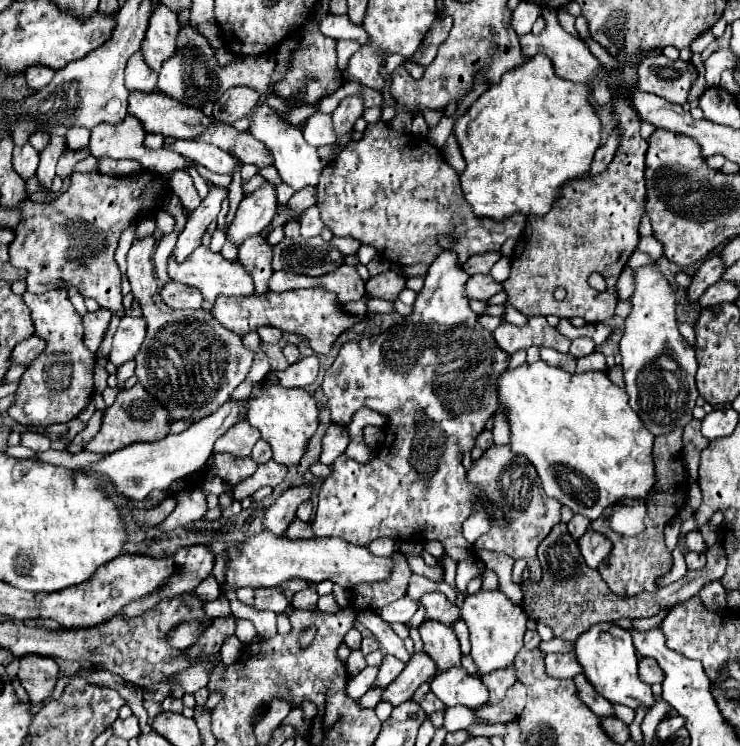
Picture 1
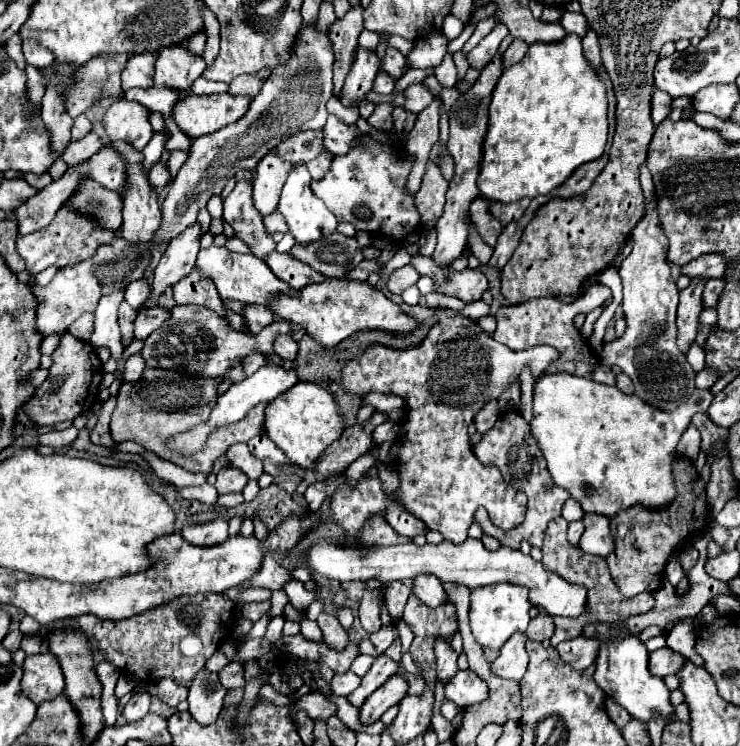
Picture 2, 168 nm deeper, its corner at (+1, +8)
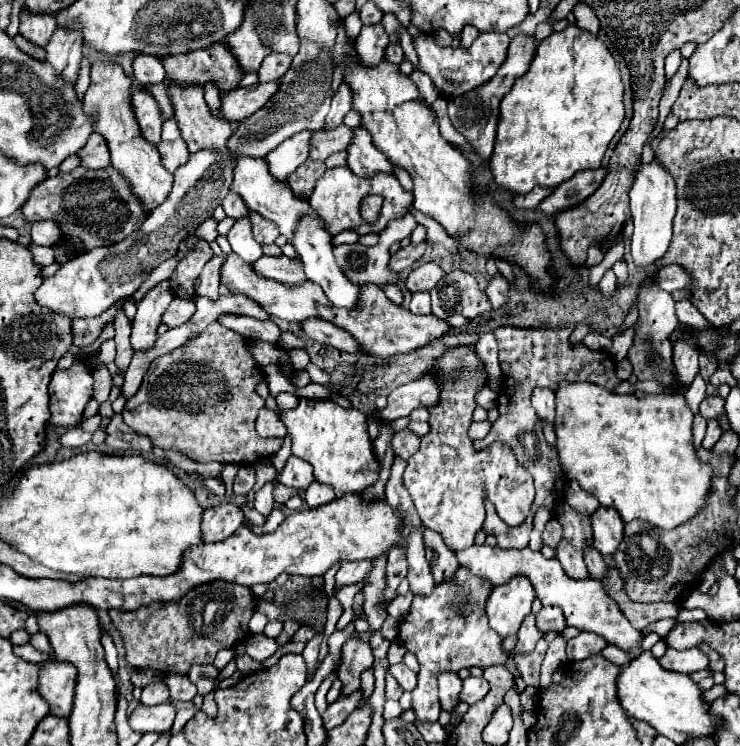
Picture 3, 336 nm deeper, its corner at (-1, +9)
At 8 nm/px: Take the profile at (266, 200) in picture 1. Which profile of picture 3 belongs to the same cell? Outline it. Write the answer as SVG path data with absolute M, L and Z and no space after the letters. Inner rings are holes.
M309 130L299 132L291 138L283 140L275 150L271 150L271 154L265 156L269 172L277 182L287 184L287 176L291 176L307 160L309 138L311 138Z

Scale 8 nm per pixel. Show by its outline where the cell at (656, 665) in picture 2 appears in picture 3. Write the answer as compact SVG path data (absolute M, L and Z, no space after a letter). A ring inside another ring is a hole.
M667 648L665 656L659 658L659 664L667 670L673 670L673 672L691 674L691 672L697 672L697 670L705 670L709 666L709 660L697 648L689 648L689 650Z

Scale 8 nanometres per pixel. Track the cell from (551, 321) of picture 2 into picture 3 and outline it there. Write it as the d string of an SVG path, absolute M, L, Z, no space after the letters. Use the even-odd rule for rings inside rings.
M499 326L495 330L495 338L499 344L499 364L503 370L503 388L497 398L499 408L499 420L491 426L491 432L483 438L473 442L475 450L483 450L493 442L505 442L511 446L511 450L517 456L517 462L527 468L527 472L535 480L535 504L531 506L531 514L521 526L505 526L505 524L483 524L483 532L493 534L497 538L497 544L501 548L525 548L529 542L529 532L533 528L533 518L539 508L551 510L555 514L557 506L563 500L565 494L565 474L559 466L557 452L547 444L541 432L541 420L537 418L533 406L531 406L531 392L535 386L547 386L551 390L557 388L561 380L587 380L593 384L599 384L607 390L613 390L619 378L615 376L615 358L607 352L595 352L589 350L585 344L571 344L569 336L573 332L573 326L563 328L513 328L513 326Z

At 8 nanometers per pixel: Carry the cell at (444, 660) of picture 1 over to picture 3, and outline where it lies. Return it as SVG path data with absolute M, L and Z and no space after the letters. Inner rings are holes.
M443 672L439 674L439 700L443 710L453 710L459 702L461 692L461 678L455 672Z

